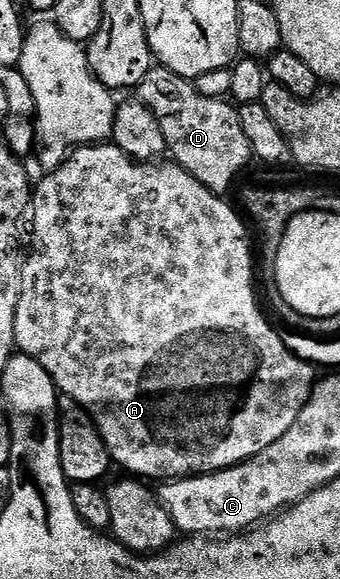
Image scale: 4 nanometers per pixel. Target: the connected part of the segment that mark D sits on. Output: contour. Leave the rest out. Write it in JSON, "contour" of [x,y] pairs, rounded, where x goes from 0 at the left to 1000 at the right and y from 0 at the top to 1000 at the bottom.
{"contour":[[[474,112],[456,114],[441,130],[424,133],[418,145],[400,152],[400,164],[421,181],[447,188],[459,209],[471,209],[509,280],[576,306],[576,313],[615,330],[662,339],[688,307],[741,282],[741,263],[706,216],[700,185],[665,171],[600,168],[562,138]]]}

